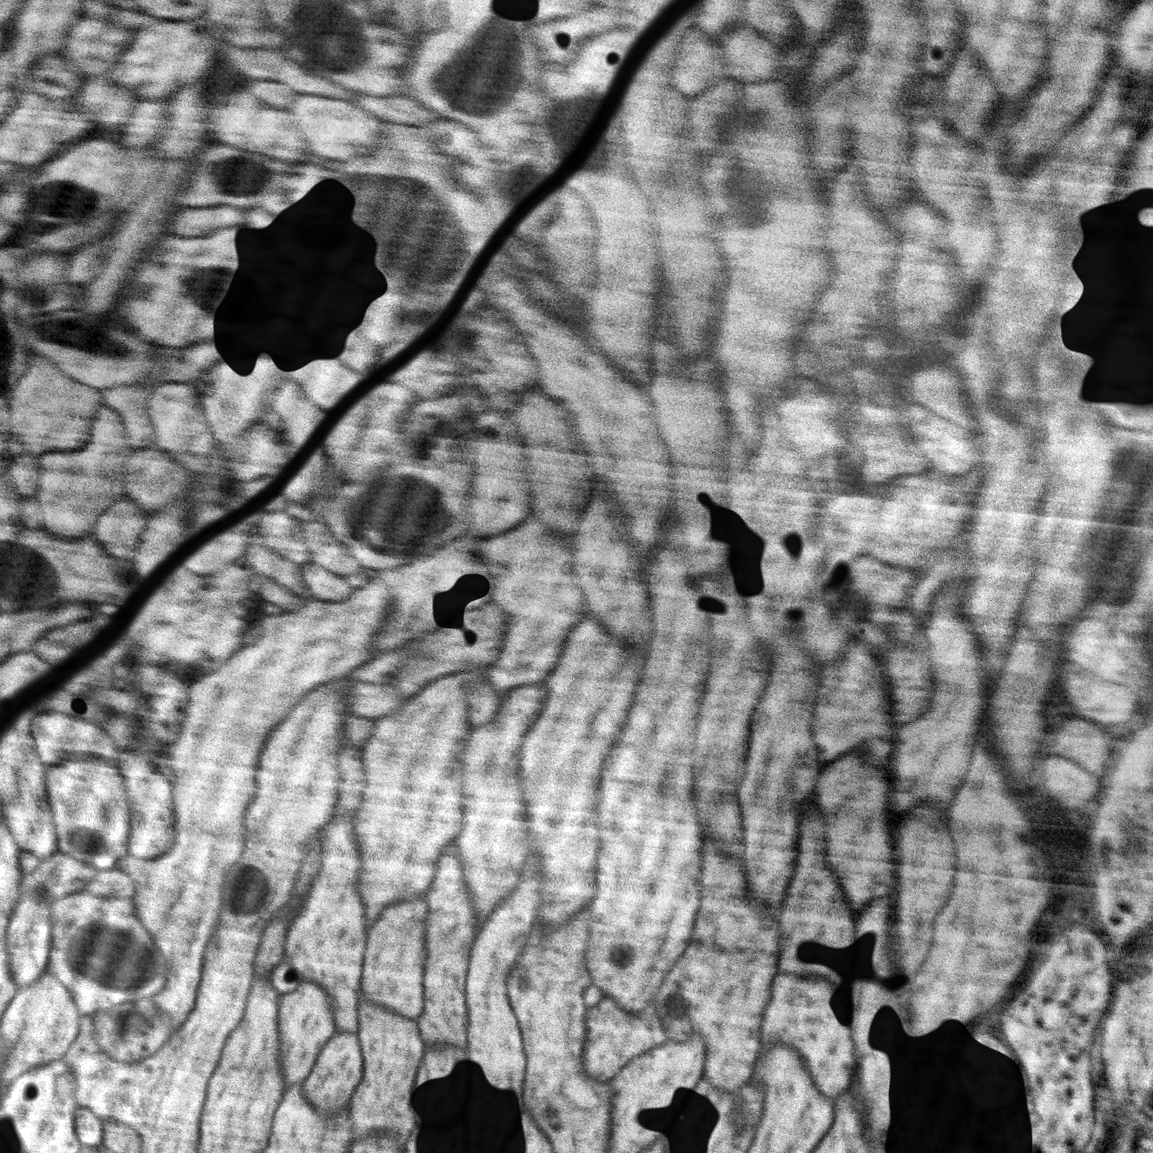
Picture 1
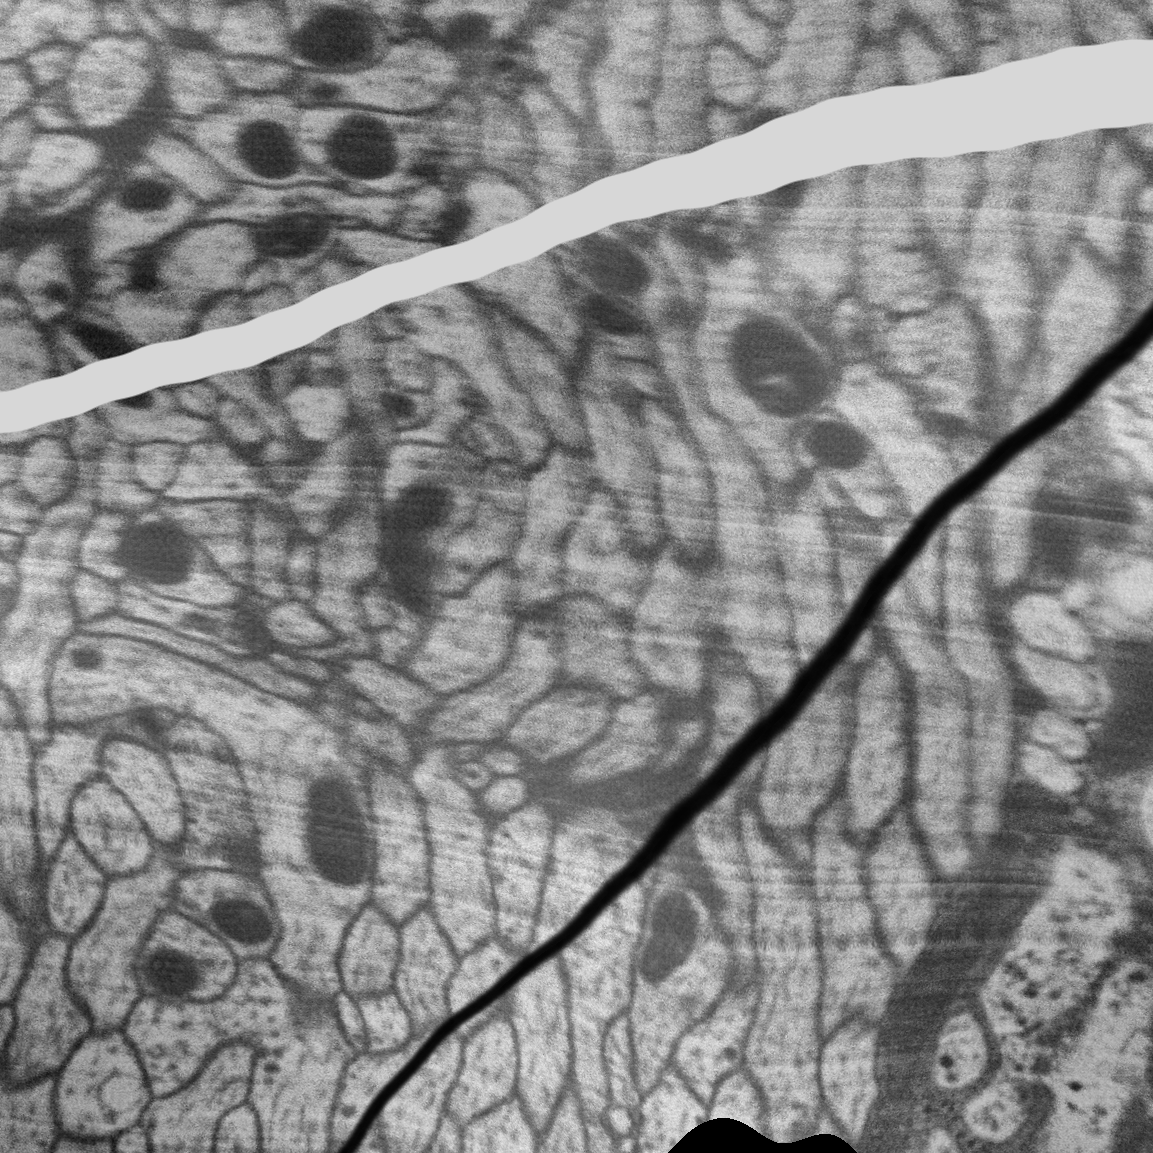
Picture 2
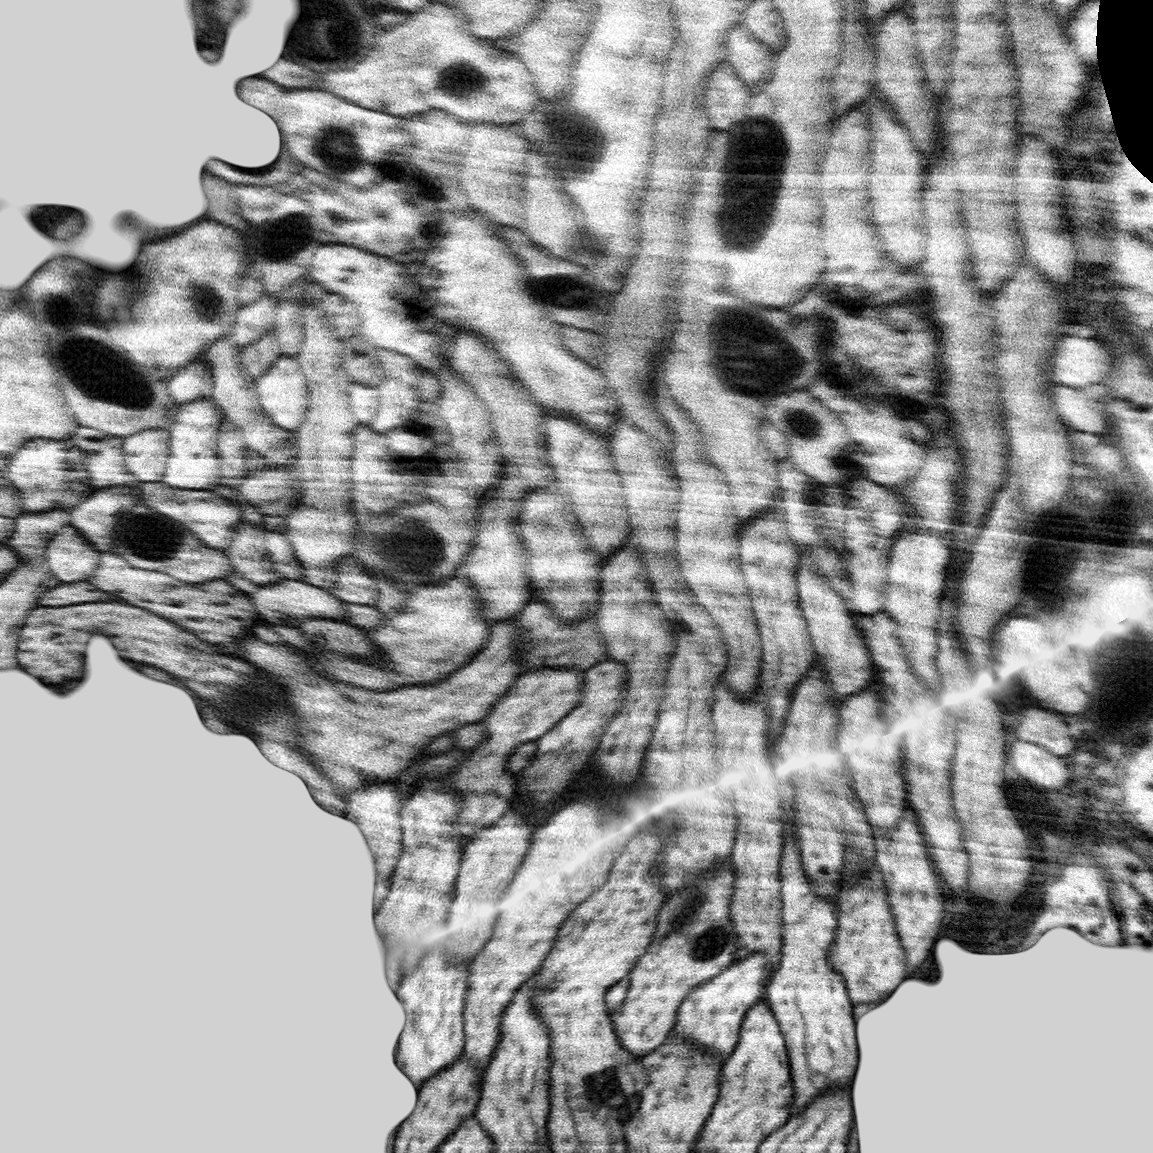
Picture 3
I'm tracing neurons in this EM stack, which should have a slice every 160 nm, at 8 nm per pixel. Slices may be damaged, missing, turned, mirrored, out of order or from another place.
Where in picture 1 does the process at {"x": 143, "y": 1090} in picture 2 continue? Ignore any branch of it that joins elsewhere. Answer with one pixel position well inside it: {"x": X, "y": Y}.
{"x": 37, "y": 1117}

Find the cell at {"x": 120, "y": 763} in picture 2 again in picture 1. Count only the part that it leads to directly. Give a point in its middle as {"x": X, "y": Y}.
{"x": 153, "y": 817}

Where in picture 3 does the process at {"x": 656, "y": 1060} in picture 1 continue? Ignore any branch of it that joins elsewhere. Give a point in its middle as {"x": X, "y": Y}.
{"x": 712, "y": 1015}

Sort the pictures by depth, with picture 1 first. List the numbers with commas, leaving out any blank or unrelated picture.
1, 3, 2

